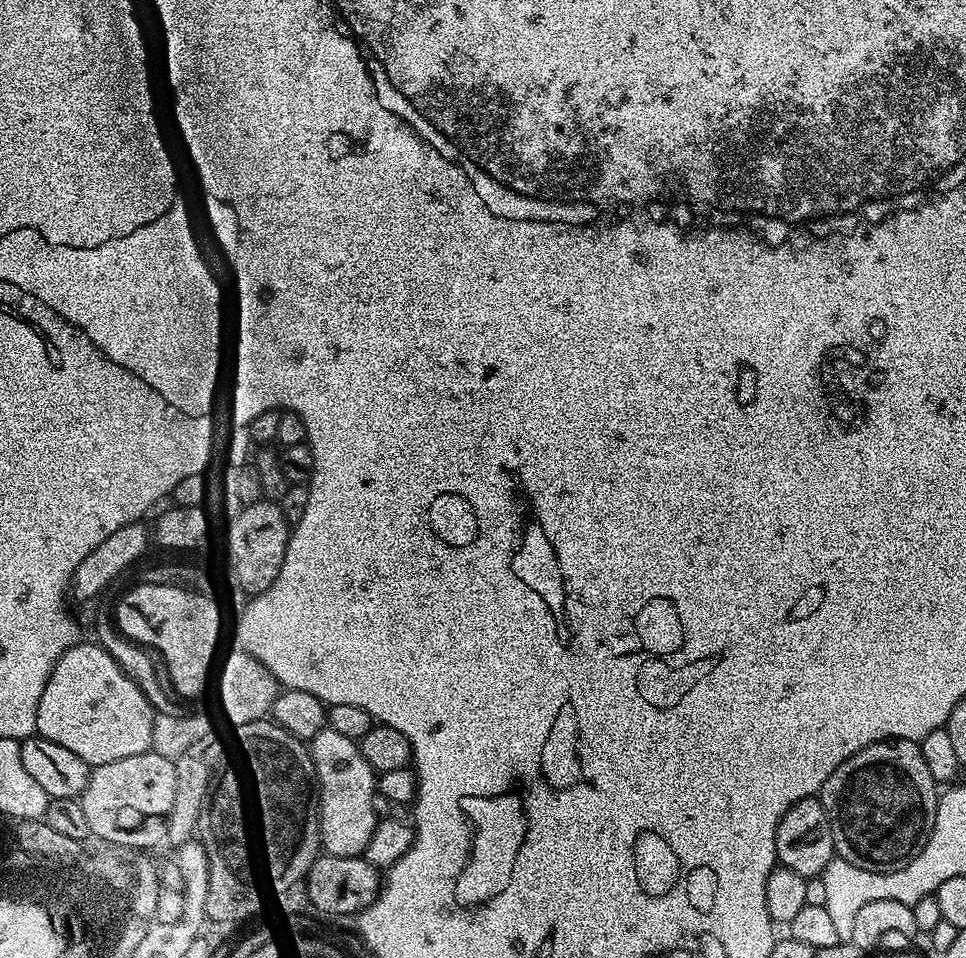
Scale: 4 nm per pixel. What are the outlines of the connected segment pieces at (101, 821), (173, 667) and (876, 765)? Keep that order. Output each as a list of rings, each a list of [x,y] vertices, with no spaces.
[[[154,750],[95,765],[78,801],[93,837],[120,848],[152,848],[165,839],[165,821],[173,801],[174,764]]]
[[[140,584],[137,588],[130,589],[117,602],[116,608],[114,604],[114,624],[120,635],[140,646],[147,646],[157,657],[160,655],[164,659],[168,680],[178,695],[196,696],[207,686],[212,659],[216,656],[216,648],[220,648],[222,642],[216,637],[216,611],[210,610],[210,601],[206,601],[201,593],[174,584]]]
[[[893,738],[880,740],[846,758],[846,762],[842,762],[842,766],[838,766],[838,770],[826,778],[818,799],[823,802],[828,815],[836,847],[835,855],[839,859],[859,868],[892,866],[915,856],[924,841],[930,838],[936,817],[938,781],[930,774],[917,741]]]

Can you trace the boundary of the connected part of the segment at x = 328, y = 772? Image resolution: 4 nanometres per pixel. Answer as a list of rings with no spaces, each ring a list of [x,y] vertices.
[[[326,727],[311,737],[316,774],[322,787],[326,848],[334,856],[359,856],[376,833],[378,776],[353,737]]]

